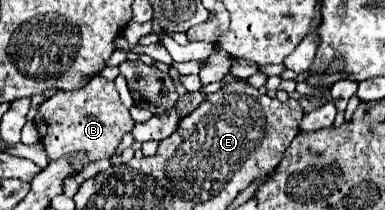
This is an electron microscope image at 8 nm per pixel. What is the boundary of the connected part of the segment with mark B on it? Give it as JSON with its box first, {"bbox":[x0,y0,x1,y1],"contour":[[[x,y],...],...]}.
{"bbox":[35,75,135,163],"contour":[[[95,75],[95,79],[91,79],[79,91],[61,91],[41,103],[35,115],[35,125],[49,161],[85,153],[87,161],[95,163],[109,159],[115,153],[121,137],[133,129],[135,121],[131,119],[129,109],[121,103],[115,83],[103,79],[101,75]]]}

